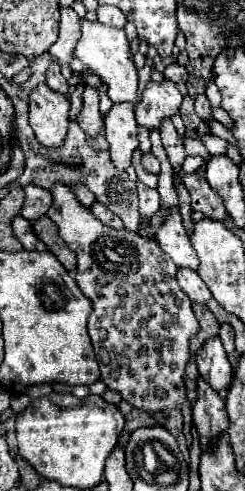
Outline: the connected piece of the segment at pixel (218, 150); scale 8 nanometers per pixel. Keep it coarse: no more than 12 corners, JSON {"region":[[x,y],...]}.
{"region":[[201,136],[211,156],[227,154],[229,142],[217,136]]}

